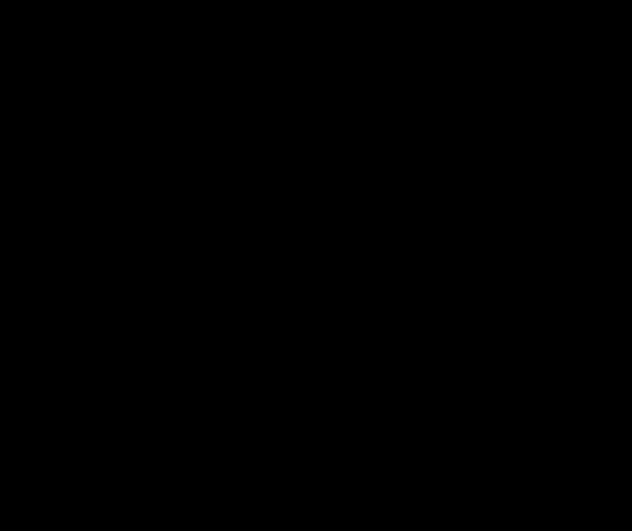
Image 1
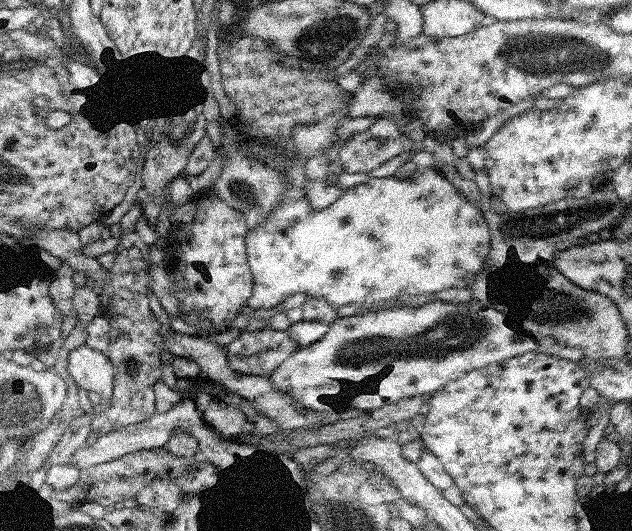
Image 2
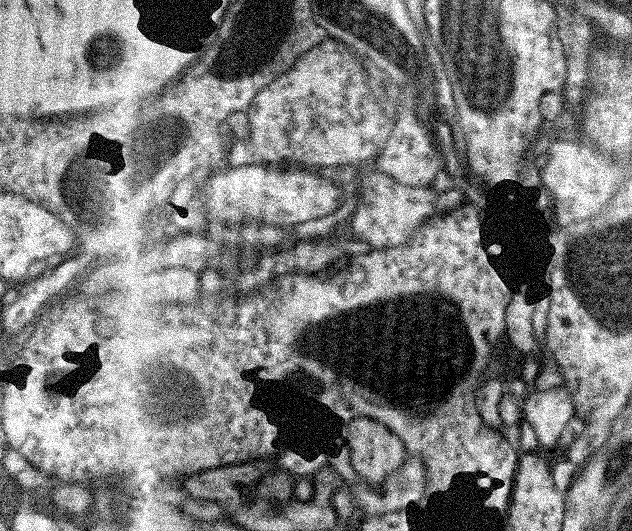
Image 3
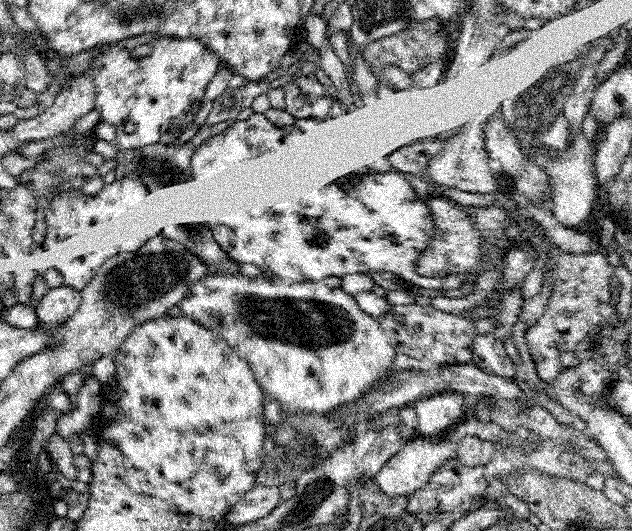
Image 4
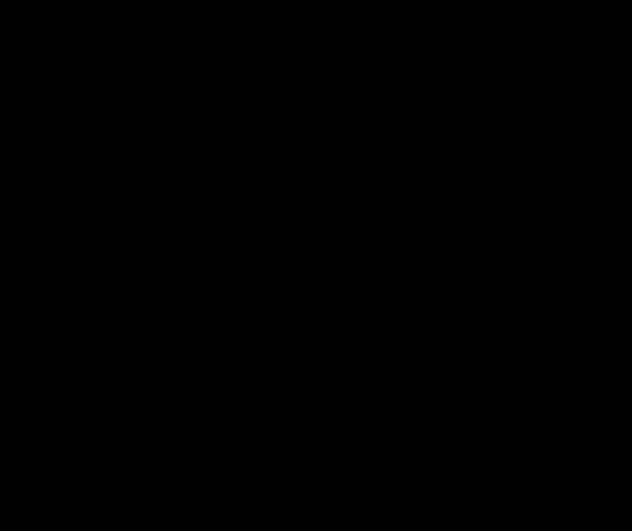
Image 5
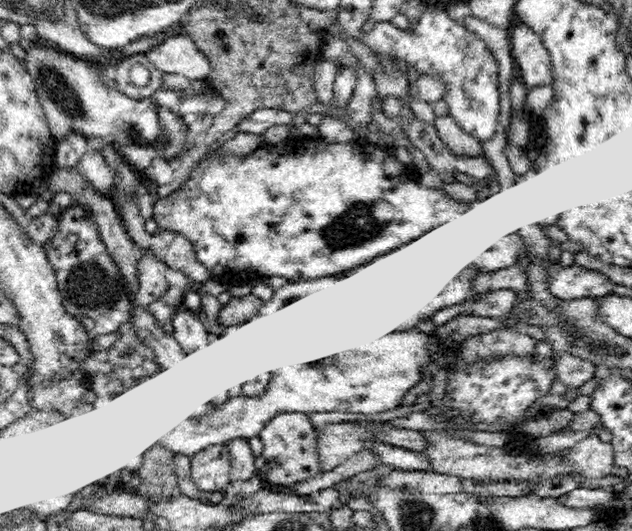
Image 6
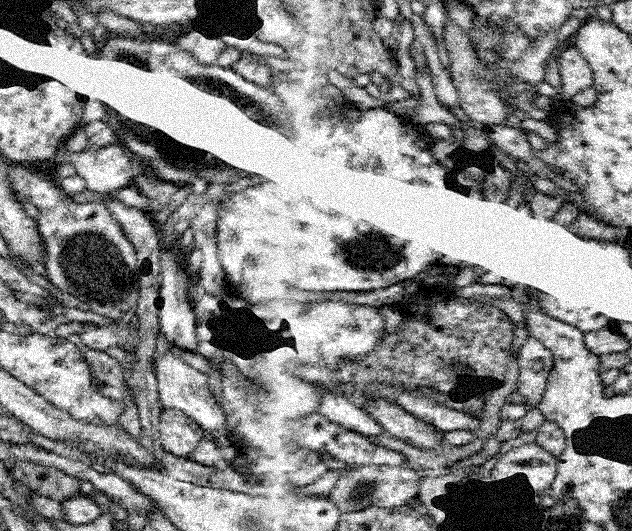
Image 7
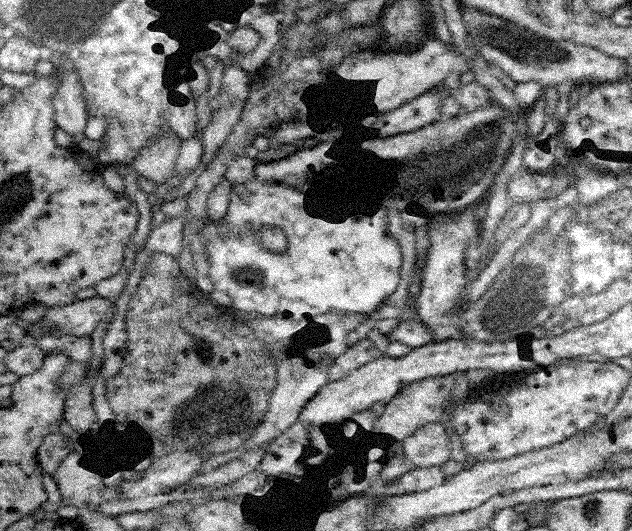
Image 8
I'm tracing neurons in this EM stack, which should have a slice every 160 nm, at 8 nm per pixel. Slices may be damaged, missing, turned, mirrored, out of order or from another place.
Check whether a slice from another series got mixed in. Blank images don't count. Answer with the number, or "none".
3

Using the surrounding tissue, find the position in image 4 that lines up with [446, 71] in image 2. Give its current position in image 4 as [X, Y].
[267, 10]

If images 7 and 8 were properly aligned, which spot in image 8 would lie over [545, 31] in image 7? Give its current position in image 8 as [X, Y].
[92, 80]

